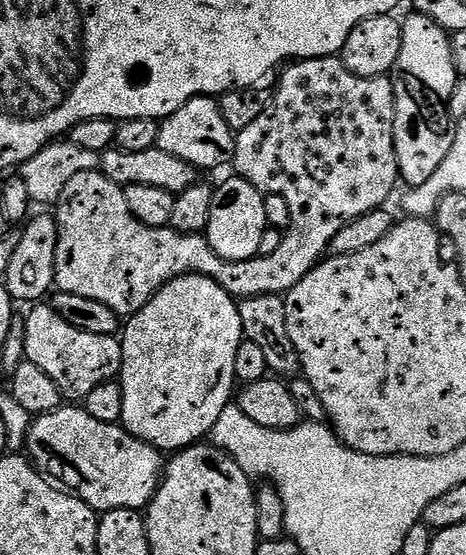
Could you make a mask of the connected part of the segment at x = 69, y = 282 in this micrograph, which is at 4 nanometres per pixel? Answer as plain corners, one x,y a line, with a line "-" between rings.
333,56
331,58
306,58
296,60
287,67
288,71
280,78
280,83
276,86
276,94
274,93
268,99
268,107
266,112
262,112
262,116
258,116
258,120
254,120
254,124
250,124
250,128
239,131
236,134
236,148
238,151
239,161
244,161
243,173
248,176
256,176
252,174
268,174
268,178
273,182
275,193
283,194
286,204
290,204
290,212
292,213
292,224
288,227
282,244
278,244
278,249
274,251
274,256
255,257
248,262
227,262
222,260
222,256
218,256
218,252
214,252
210,248
207,237
204,234
183,234
177,230
163,226
162,228
150,228
146,224
142,224
142,220
138,220
134,216
134,212
130,212
130,207
126,205
126,196
124,195
124,187
114,184
110,180
106,180
106,176
99,170
91,170
90,172
82,172
78,176
74,176
74,180
70,180
70,184
66,184
66,188
62,192
60,201
55,203
54,217
56,227
58,228
58,252
56,253
56,281
55,289
62,294
73,294
74,296
86,296
86,300
98,300
98,304
106,304
106,308
110,308
116,314
121,316
131,316
137,314
138,311
147,304
167,282
174,280
183,274
205,274
210,280
217,282
224,291
237,300
242,298
253,298
254,296
266,296
267,294
285,295
294,288
294,284
298,284
298,280
302,280
322,259
329,253
334,236
338,236
338,232
342,232
342,228
346,228
346,224
350,224
354,220
358,220
358,216
362,216
371,210
381,209
385,205
384,202
392,194
396,182
401,181
400,165
398,164
398,156
396,155
396,145
394,144
394,116
396,115
396,97
394,96
394,88
392,87
391,77
382,78
363,78
362,76
354,76
354,72
350,72
350,68
346,68
346,64
340,57

